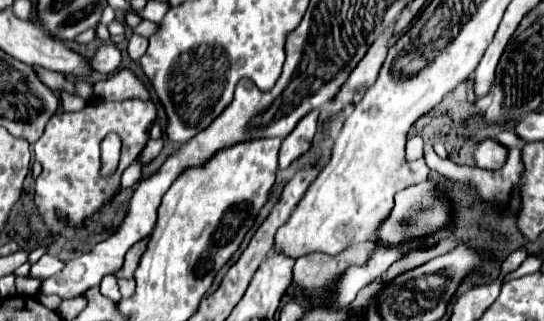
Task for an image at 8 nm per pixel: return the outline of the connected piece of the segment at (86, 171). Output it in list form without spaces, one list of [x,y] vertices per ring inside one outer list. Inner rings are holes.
[[[95,99],[79,113],[53,115],[43,137],[33,147],[35,159],[43,165],[43,171],[37,177],[35,203],[49,231],[73,237],[81,229],[83,219],[99,211],[115,195],[121,173],[147,145],[147,127],[155,117],[157,107],[153,101],[141,99],[127,99],[121,103]],[[107,133],[117,133],[121,137],[121,159],[117,171],[107,181],[99,181],[99,143]]]

